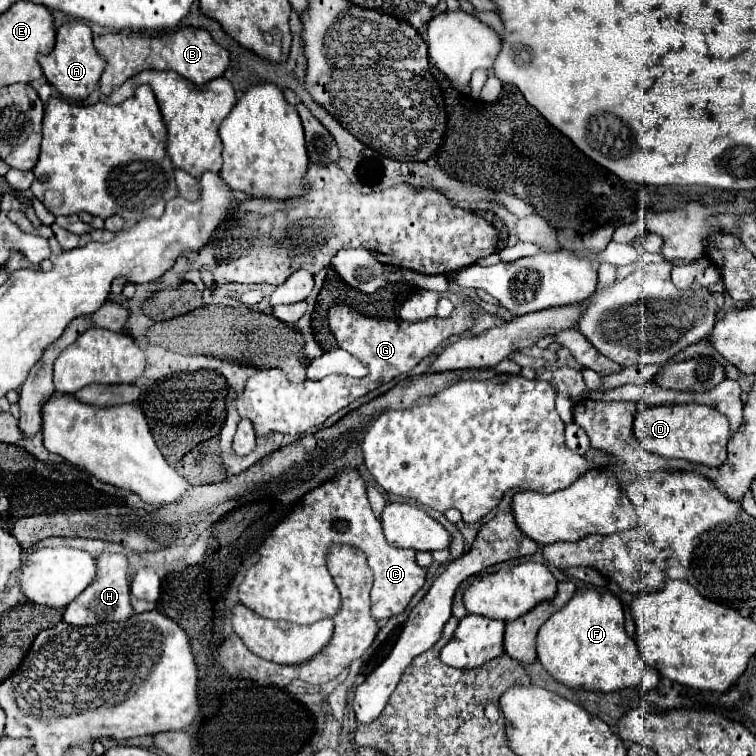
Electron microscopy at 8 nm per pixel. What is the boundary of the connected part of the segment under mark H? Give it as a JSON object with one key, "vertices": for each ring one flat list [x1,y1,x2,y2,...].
{"vertices":[[102,554,96,560,96,578,92,584,72,600,62,614,62,620,74,626,88,626,110,620,126,620,132,616,130,606,130,582,128,582,128,560,122,554]]}

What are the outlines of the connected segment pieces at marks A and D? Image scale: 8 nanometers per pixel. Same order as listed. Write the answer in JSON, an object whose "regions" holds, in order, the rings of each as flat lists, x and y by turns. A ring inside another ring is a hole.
{"regions":[[[68,22,58,28,56,46,48,56,38,56,38,64,48,80,62,96,70,100,86,100,98,86,106,68,104,56,100,56,92,44,92,30,84,22]],[[662,404,648,406,634,420,638,442,650,452,668,458,684,458,706,466,720,466,726,460,726,442,730,438,728,420,712,406,704,404]]]}

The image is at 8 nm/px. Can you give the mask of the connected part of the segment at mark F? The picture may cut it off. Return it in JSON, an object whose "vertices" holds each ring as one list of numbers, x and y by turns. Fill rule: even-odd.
{"vertices":[[578,588,574,596,568,600,568,604,544,622,544,626,538,632,536,652,538,662,546,668,546,672,568,688,614,692,628,686,640,686,644,690,652,690,660,680,660,676,642,660,636,640,630,638,624,630,624,610,620,600,610,592,600,592,594,588]]}

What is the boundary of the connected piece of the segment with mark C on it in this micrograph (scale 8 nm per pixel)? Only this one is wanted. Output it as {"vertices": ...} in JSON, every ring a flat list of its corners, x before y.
{"vertices":[[342,468,330,480,310,490,298,502,296,522,280,522,258,548,260,560,246,572,238,592,240,602,262,618,282,618,296,624,312,624,334,616,341,606,340,592,332,584,326,554,330,542,360,548,374,572,372,618,388,620,406,610,412,596,424,586,426,570,416,564,414,550,392,548,382,534,380,520,374,516,366,498,366,482,356,468]]}

